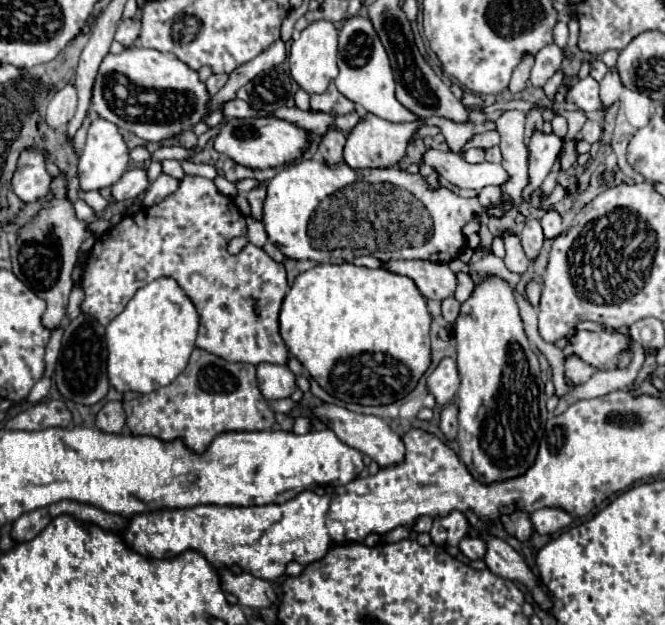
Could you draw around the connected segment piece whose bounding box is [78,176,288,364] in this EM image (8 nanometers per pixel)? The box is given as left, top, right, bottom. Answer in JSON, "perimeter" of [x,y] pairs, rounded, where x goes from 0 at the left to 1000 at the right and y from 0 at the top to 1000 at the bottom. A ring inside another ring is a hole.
{"perimeter":[[[277,282],[268,304],[250,320],[226,333],[211,333],[202,346],[186,346],[177,362],[162,365],[144,384],[129,416],[126,442],[117,451],[120,458],[126,458],[129,467],[123,499],[141,506],[153,522],[162,522],[162,515],[168,515],[168,509],[174,509],[174,502],[186,496],[208,461],[226,454],[241,442],[259,442],[274,458],[274,464],[280,464],[301,502],[301,531],[295,541],[298,557],[343,579],[430,582],[433,560],[421,538],[418,515],[421,490],[427,483],[427,470],[433,467],[427,422],[412,419],[394,397],[379,390],[370,390],[358,406],[346,406],[343,387],[358,378],[370,378],[370,352],[355,333],[352,320],[331,310],[325,294],[313,285]]]}

